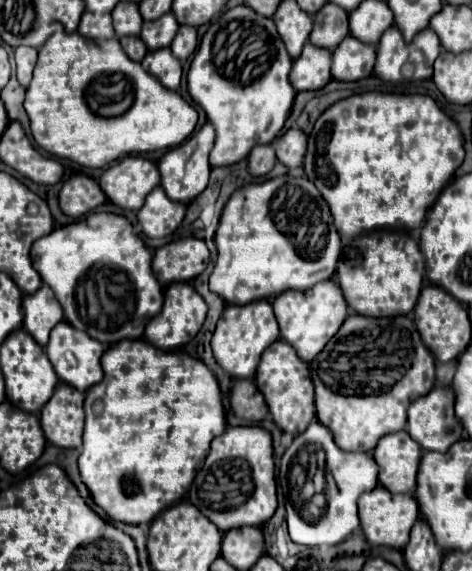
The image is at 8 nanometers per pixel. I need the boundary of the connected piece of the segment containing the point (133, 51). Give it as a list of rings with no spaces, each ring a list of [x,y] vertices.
[[[123,36],[119,42],[131,60],[141,62],[143,56],[147,54],[147,46],[143,44],[143,40],[139,36]]]

